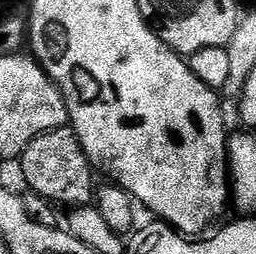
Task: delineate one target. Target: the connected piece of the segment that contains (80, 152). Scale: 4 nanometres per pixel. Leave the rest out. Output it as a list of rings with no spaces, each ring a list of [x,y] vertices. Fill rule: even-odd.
[[[65,125],[57,131],[44,131],[34,137],[34,141],[30,141],[30,145],[26,145],[26,149],[20,154],[18,166],[28,182],[27,190],[53,205],[61,203],[67,209],[75,209],[93,202],[94,168],[71,126]]]

